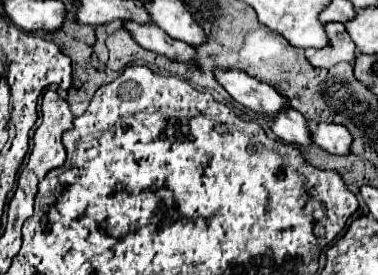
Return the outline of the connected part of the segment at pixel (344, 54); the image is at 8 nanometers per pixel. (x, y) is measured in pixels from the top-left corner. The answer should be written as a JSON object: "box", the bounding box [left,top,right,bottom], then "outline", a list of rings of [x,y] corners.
{"box":[308,23,358,67],"outline":[[[326,23],[324,27],[326,27],[326,35],[328,35],[330,43],[322,49],[316,49],[314,55],[308,55],[308,61],[314,67],[332,67],[334,63],[340,63],[340,61],[354,61],[358,51],[356,51],[352,39],[348,37],[344,25]]]}

